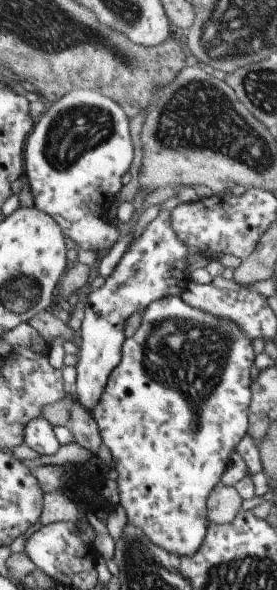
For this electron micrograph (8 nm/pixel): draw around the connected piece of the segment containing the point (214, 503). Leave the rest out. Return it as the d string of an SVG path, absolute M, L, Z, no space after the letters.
M220 482L212 491L207 503L209 521L216 525L232 523L241 511L242 501L234 486Z

